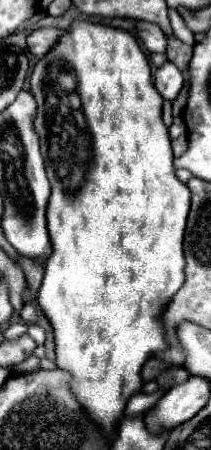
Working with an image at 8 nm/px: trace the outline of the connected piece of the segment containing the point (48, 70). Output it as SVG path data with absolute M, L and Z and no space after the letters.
M74 23L58 41L58 45L42 57L30 77L30 91L36 97L38 103L38 115L34 121L34 127L40 135L40 151L46 161L46 173L50 179L52 195L48 201L48 231L52 239L52 253L44 265L44 279L38 289L38 305L44 313L44 317L50 321L54 331L54 343L56 343L56 369L68 371L72 375L70 379L70 391L74 391L74 397L82 403L82 409L90 419L98 421L104 431L114 431L118 421L124 417L124 409L128 399L142 391L142 367L144 363L156 355L158 351L166 351L166 333L162 327L162 311L166 309L166 303L170 303L172 295L184 285L184 229L186 229L186 217L190 211L190 189L180 183L174 175L172 165L172 145L168 137L168 129L162 123L162 97L158 95L154 83L152 83L152 71L148 57L136 37L130 31L114 29L106 25L96 23Z

